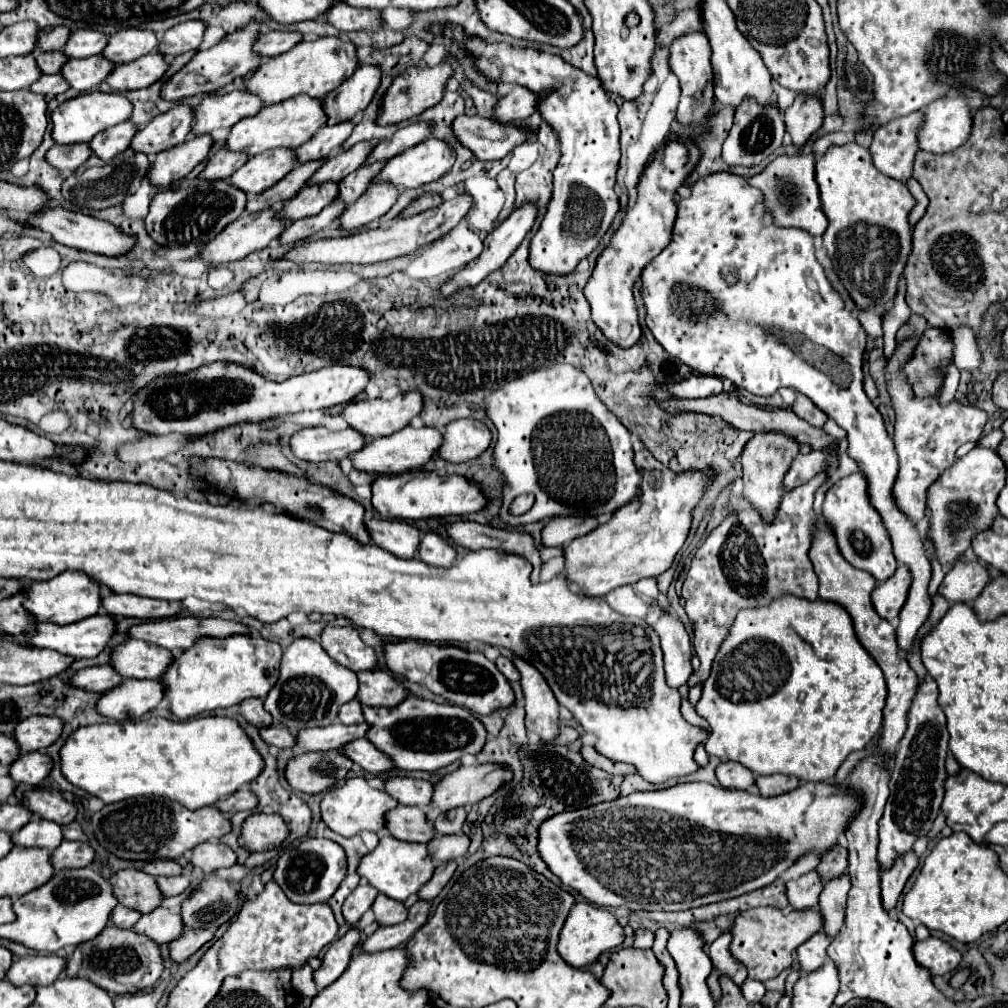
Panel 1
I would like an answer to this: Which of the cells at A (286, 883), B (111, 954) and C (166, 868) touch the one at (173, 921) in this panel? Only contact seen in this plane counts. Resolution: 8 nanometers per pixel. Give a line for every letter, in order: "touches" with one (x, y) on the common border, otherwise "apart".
A: apart
B: touches (146, 935)
C: apart

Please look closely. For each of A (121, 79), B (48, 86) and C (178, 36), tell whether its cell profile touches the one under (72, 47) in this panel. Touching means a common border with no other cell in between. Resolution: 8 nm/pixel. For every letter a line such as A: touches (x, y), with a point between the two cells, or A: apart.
A: apart
B: apart
C: apart

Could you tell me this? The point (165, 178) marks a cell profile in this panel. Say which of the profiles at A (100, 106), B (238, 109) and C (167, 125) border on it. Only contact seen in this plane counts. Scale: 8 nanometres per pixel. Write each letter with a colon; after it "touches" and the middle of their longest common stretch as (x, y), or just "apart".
A: apart
B: touches (201, 133)
C: touches (173, 145)

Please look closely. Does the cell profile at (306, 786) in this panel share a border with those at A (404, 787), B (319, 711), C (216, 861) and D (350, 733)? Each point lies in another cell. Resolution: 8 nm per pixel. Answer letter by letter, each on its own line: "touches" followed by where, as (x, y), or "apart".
A: apart
B: apart
C: apart
D: touches (317, 750)

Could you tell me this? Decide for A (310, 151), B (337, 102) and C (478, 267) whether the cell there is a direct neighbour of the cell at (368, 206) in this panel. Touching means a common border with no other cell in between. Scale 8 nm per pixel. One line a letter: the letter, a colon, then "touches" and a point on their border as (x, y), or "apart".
A: apart
B: apart
C: apart

